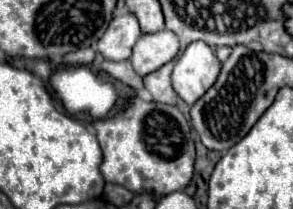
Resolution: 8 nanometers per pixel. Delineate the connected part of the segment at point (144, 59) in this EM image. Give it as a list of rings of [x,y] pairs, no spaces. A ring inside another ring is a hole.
[[[168,29],[158,33],[146,33],[136,41],[130,63],[134,71],[144,77],[172,61],[178,55],[178,47],[178,37]]]

